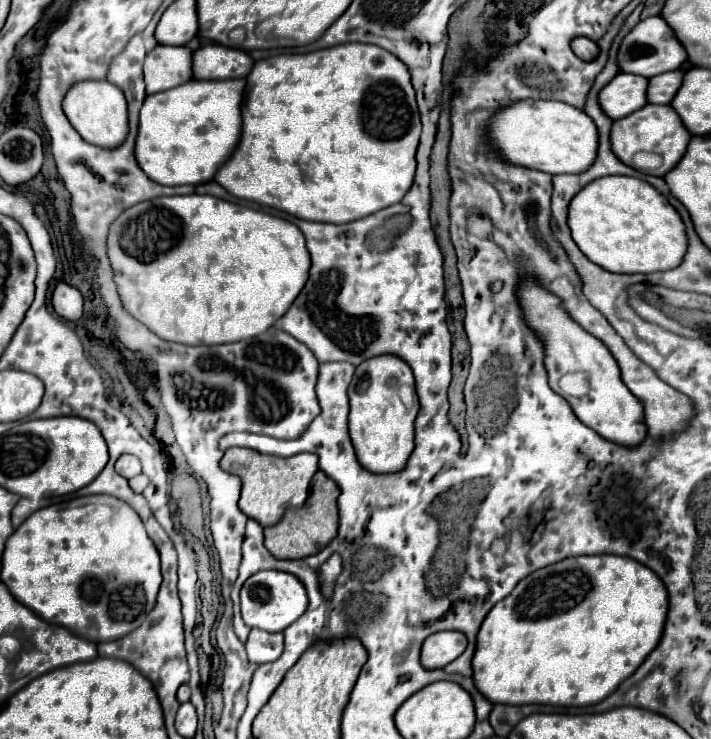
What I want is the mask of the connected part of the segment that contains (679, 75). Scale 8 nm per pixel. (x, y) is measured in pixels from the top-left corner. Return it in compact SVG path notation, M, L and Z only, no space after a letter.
M682 69L660 73L658 77L652 77L650 85L648 85L648 103L658 103L658 105L672 103L682 81L684 81Z

